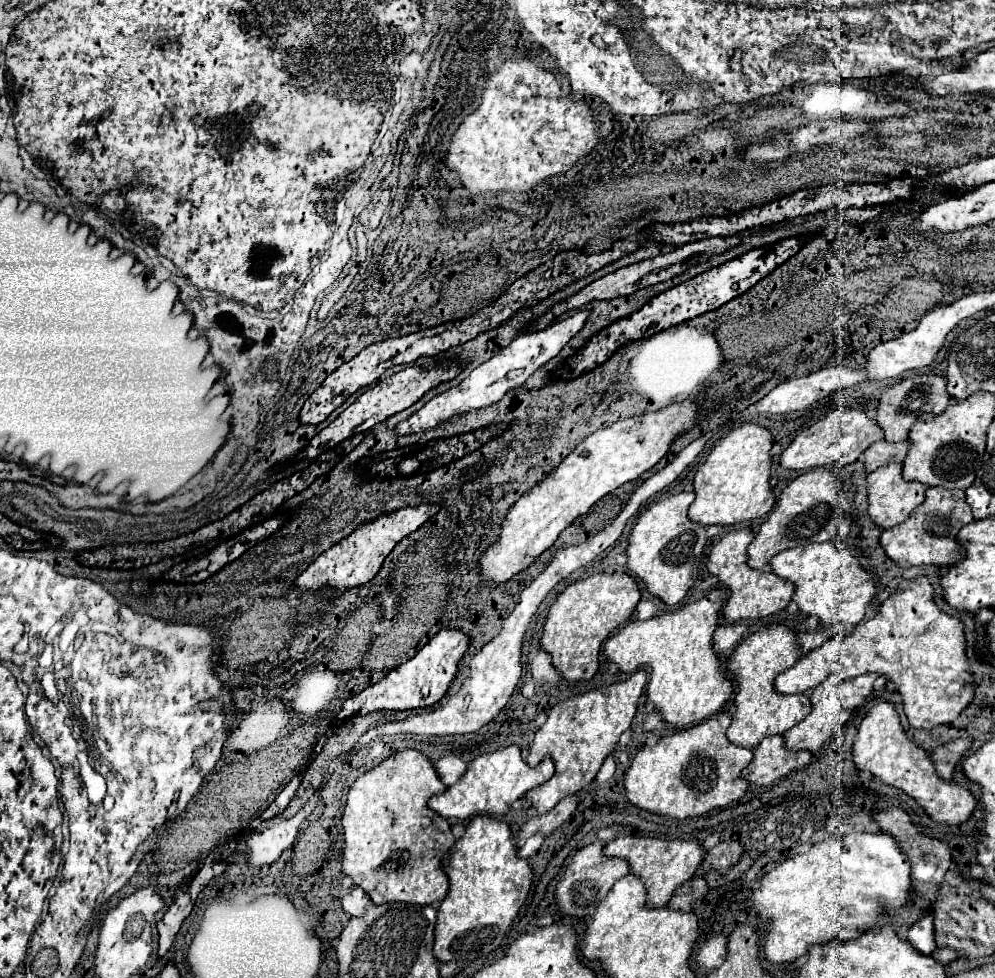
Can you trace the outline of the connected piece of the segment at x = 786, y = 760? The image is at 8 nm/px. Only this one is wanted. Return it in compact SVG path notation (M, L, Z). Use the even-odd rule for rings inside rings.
M781 734L759 742L759 746L753 748L753 754L751 764L741 772L741 776L757 786L771 786L789 772L805 768L813 756L809 750L787 750Z

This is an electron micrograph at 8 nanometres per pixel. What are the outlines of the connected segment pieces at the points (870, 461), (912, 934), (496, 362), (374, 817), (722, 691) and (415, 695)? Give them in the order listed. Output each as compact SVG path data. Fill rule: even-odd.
M879 440L875 444L871 444L869 450L865 450L863 454L863 462L865 462L865 468L867 472L873 472L877 470L879 466L883 464L889 464L889 462L903 462L903 458L907 456L907 450L911 448L911 440L903 440L903 442L887 442L887 440Z
M933 910L921 916L909 930L907 940L923 954L931 954L935 950L935 924L933 924Z
M577 312L565 320L557 320L553 322L551 328L547 328L545 332L549 334L549 342L543 340L543 346L531 342L531 346L527 344L527 338L529 334L521 334L519 338L515 338L511 342L511 346L505 346L499 354L495 354L493 358L489 358L487 362L479 364L463 382L459 382L457 386L433 396L421 410L417 410L415 414L411 414L409 418L401 420L395 428L393 428L393 434L395 436L409 436L409 434L417 434L417 432L427 432L427 430L435 430L439 428L441 424L447 424L453 420L453 416L459 416L459 414L465 414L469 410L477 410L477 408L485 408L487 404L493 404L497 400L501 400L509 390L517 388L519 384L525 384L525 380L529 380L545 362L549 362L551 358L555 358L561 348L583 328L585 324L585 318L589 316L589 312ZM521 340L521 344L519 344ZM553 342L553 346L551 346Z
M397 750L353 782L341 818L345 832L345 854L341 862L343 872L349 874L355 886L361 886L375 904L411 902L417 906L427 906L437 904L447 896L449 878L443 872L441 862L455 844L455 836L449 822L427 806L427 800L433 794L441 794L445 790L447 786L441 782L433 762L419 750Z
M711 590L701 600L685 604L683 608L679 608L675 612L653 616L649 620L629 622L617 634L613 634L605 644L605 654L613 662L617 662L621 672L633 672L633 670L639 670L645 666L651 668L647 698L655 704L657 710L663 712L665 720L673 726L679 726L679 728L691 726L691 724L697 724L697 722L717 714L721 710L721 706L733 694L733 680L727 676L727 672L723 672L721 658L713 650L713 634L719 626L719 612L721 612L725 600L727 600L727 590Z
M443 628L437 632L409 662L391 670L383 680L365 688L361 694L349 698L339 712L339 718L351 718L357 714L369 714L373 710L411 710L437 704L447 692L459 672L459 662L471 646L471 636L457 628Z

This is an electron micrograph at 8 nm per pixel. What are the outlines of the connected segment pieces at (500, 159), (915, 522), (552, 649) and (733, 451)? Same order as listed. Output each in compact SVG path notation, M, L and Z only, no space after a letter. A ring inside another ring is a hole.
M507 60L507 64L503 62L503 64L499 66L499 80L497 80L497 76L491 76L491 78L489 78L487 88L485 88L485 92L483 92L483 102L481 102L481 106L461 122L459 130L455 132L455 136L453 136L453 140L451 140L451 146L449 146L449 150L447 150L447 160L445 160L445 162L447 162L447 168L449 168L449 170L459 172L463 186L469 188L469 190L475 192L475 194L481 194L481 192L503 192L503 190L527 192L527 190L531 190L535 184L539 184L543 178L555 176L555 174L561 174L561 172L567 172L575 160L581 160L581 158L597 144L597 140L599 140L599 136L597 136L597 124L595 124L595 122L591 120L591 116L587 114L585 102L581 102L581 100L579 100L579 102L575 102L575 100L561 100L561 86L559 86L557 78L555 78L551 72L543 72L543 70L537 68L533 62L529 62L529 60Z
M943 486L927 488L927 496L921 506L913 510L913 514L899 526L891 530L883 530L881 546L891 560L899 566L921 566L921 564L937 564L949 566L963 560L963 544L957 540L957 532L961 526L973 520L971 508L965 502L963 490L947 490Z
M599 572L571 584L549 610L541 648L553 656L555 668L573 682L593 678L599 670L599 650L609 634L627 622L641 600L639 584L625 572Z
M743 424L739 428L735 428L729 436L725 436L723 440L719 440L719 444L711 450L709 458L705 460L705 464L697 470L695 474L695 502L689 506L689 518L709 526L709 524L739 524L745 520L753 520L753 518L761 518L765 516L773 506L775 506L775 494L773 494L773 486L769 484L771 480L771 446L773 446L773 434L769 428L763 428L759 424Z

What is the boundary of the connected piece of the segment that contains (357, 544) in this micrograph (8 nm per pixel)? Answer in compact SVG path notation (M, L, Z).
M421 498L417 506L397 508L359 524L349 536L335 542L315 562L311 562L309 568L295 580L295 586L301 590L319 590L321 586L333 586L343 592L347 588L367 584L379 572L383 558L393 550L393 546L407 534L415 532L425 520L429 520L437 512L439 512L439 502L429 502Z

